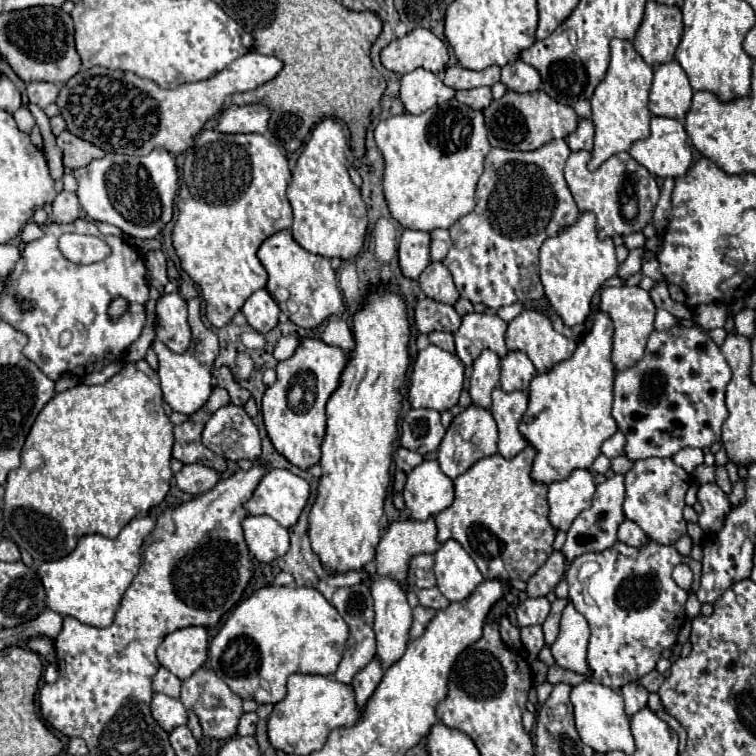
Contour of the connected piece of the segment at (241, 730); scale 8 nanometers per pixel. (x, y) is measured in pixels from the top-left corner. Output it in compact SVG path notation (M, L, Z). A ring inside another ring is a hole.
M244 713L238 723L238 735L254 735L256 721L258 721L256 713Z

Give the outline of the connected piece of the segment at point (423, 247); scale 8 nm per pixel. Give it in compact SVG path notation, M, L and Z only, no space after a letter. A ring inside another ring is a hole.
M406 229L400 237L398 255L402 273L410 279L418 279L418 275L430 263L430 233Z

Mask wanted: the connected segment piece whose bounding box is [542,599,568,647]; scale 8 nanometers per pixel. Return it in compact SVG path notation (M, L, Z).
M558 599L556 603L552 603L552 611L550 611L548 619L546 619L544 625L542 625L542 629L544 629L544 641L546 641L548 647L550 647L550 645L556 641L556 637L558 637L558 625L560 625L560 617L562 617L562 611L564 611L564 605L566 605L566 603L568 603L566 599Z

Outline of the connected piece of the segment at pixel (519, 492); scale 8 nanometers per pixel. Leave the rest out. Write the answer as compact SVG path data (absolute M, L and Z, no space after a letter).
M528 445L520 451L514 459L504 459L502 455L494 453L476 461L466 473L456 477L454 481L454 503L436 515L438 527L438 541L444 543L448 539L456 539L476 561L480 573L486 579L520 579L528 581L536 569L540 569L546 559L552 555L552 543L556 537L556 529L548 521L548 485L536 483L530 477L532 461L536 457L536 449Z

